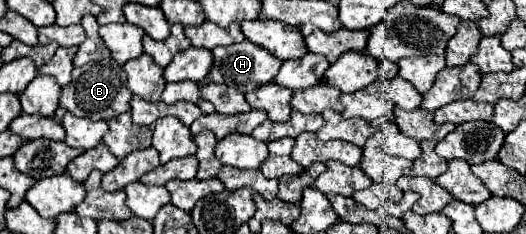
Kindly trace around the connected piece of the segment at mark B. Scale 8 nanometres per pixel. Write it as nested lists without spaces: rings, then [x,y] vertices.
[[[113,60],[89,62],[81,68],[73,70],[73,80],[69,86],[61,88],[61,106],[65,106],[71,114],[89,118],[89,120],[111,120],[129,110],[129,100],[133,94],[127,88],[127,78],[123,68]]]

